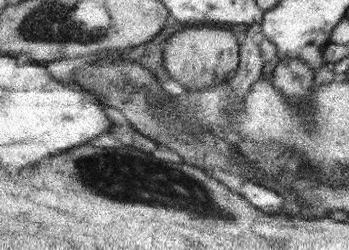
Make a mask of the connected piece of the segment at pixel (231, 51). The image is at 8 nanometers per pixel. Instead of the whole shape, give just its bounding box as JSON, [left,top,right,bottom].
[163,27,241,90]

